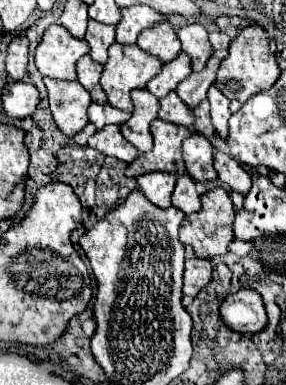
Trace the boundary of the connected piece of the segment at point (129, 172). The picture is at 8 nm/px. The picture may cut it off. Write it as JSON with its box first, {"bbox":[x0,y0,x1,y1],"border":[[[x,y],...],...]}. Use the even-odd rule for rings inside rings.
{"bbox":[125,120,191,176],"border":[[[153,120],[151,122],[151,134],[155,140],[155,146],[149,154],[141,154],[135,162],[131,162],[125,170],[125,176],[141,176],[147,172],[171,172],[177,174],[185,170],[183,162],[183,152],[181,152],[181,142],[191,136],[189,128],[163,122],[163,120]]]}

